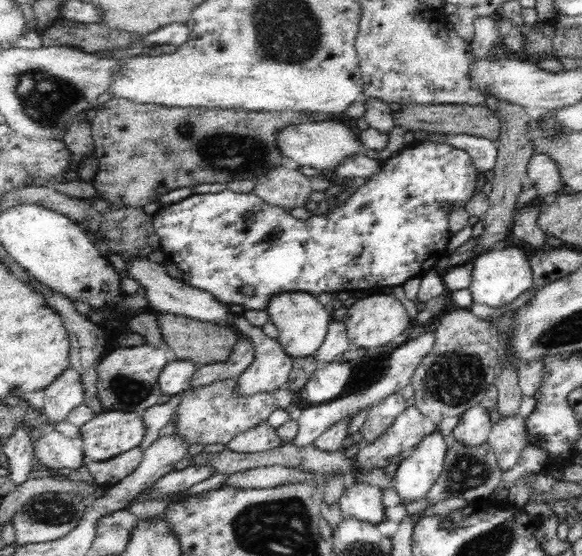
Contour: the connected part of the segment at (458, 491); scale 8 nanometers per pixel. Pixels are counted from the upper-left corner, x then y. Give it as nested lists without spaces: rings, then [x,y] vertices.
[[[454,439],[453,444],[448,447],[443,471],[434,485],[425,493],[425,498],[430,501],[430,505],[450,499],[450,497],[462,497],[468,502],[488,499],[500,484],[503,473],[488,443],[482,443],[478,447],[468,447]]]

